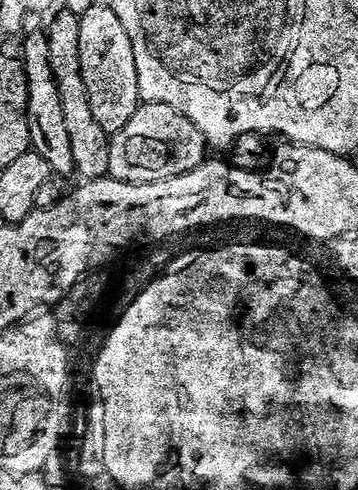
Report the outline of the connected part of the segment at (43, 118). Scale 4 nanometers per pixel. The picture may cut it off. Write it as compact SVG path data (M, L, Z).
M43 31L30 32L23 37L24 45L21 46L20 52L18 51L18 59L24 67L25 81L28 83L25 116L29 126L30 148L31 151L42 154L46 166L50 166L50 170L57 177L71 177L74 172L74 158L70 154L70 137L66 135L66 122L62 115L62 98L58 98L58 86L50 70L48 37Z

